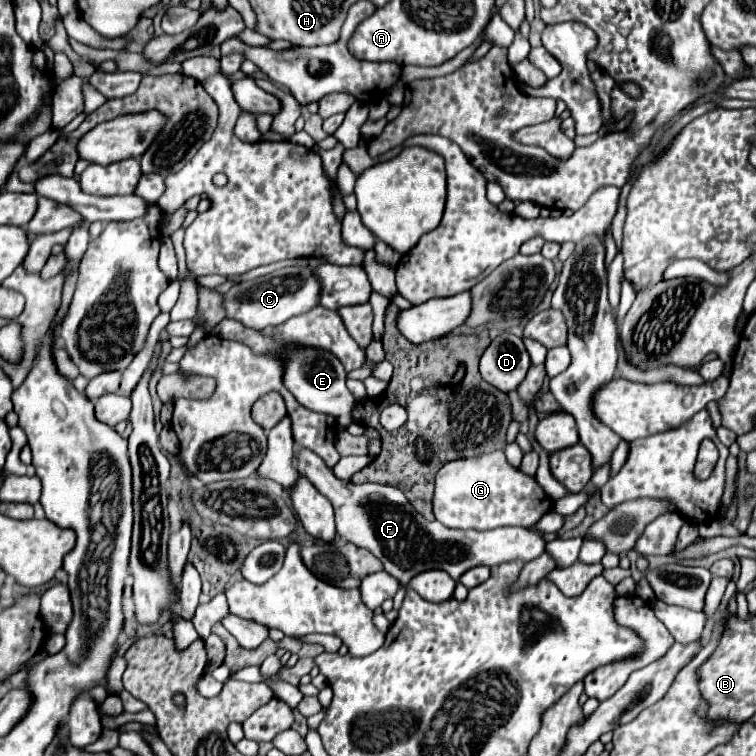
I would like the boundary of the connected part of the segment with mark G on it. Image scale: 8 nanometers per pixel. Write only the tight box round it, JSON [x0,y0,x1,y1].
[433,450,553,530]

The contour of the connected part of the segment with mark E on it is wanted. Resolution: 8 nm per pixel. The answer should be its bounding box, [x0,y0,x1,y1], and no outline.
[283,348,357,428]

